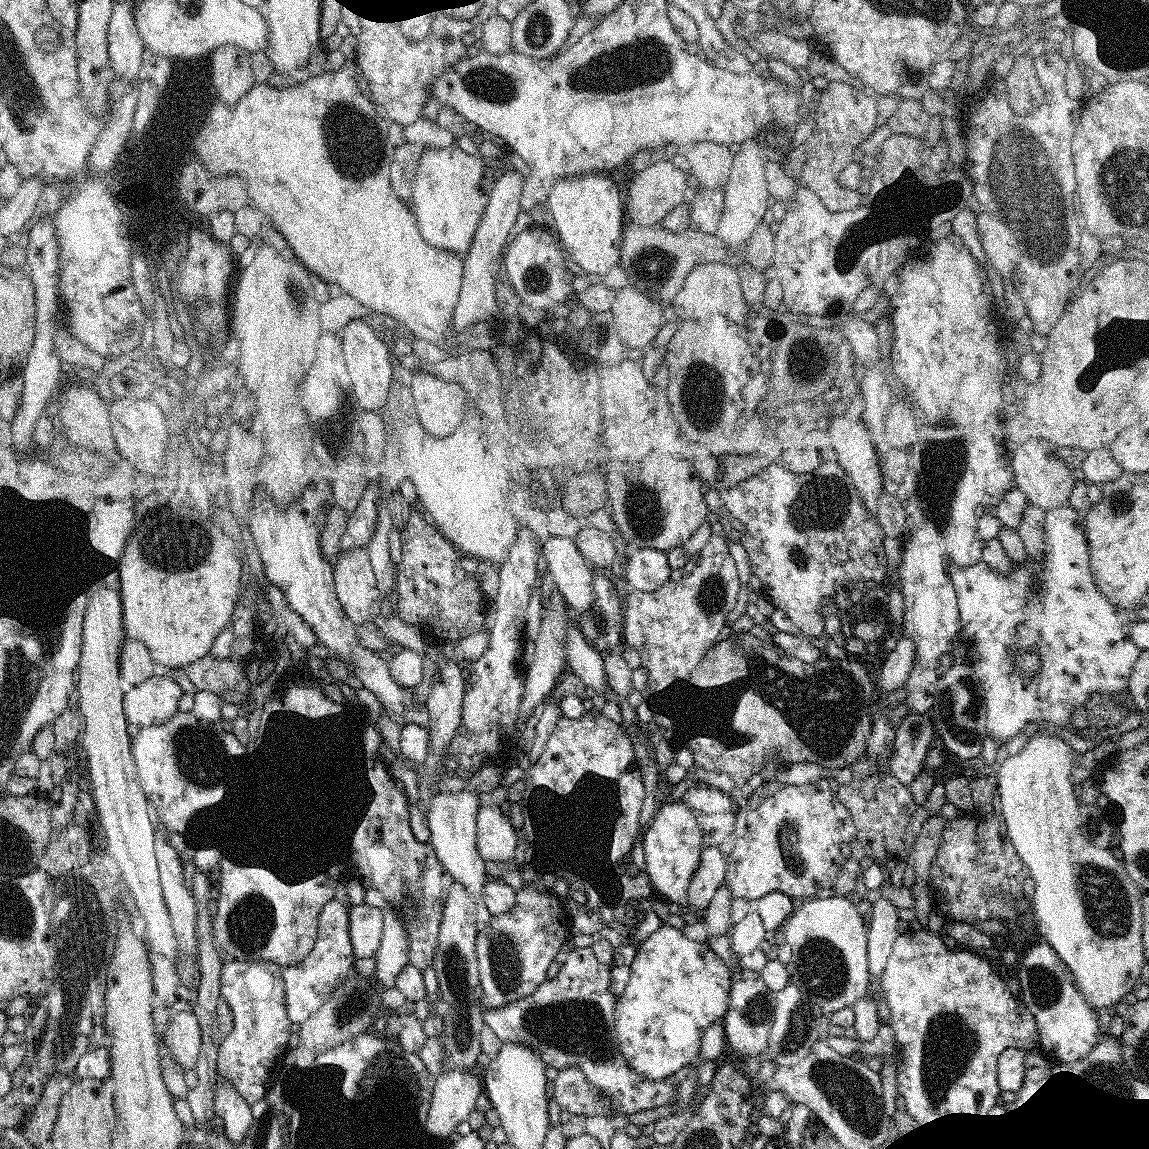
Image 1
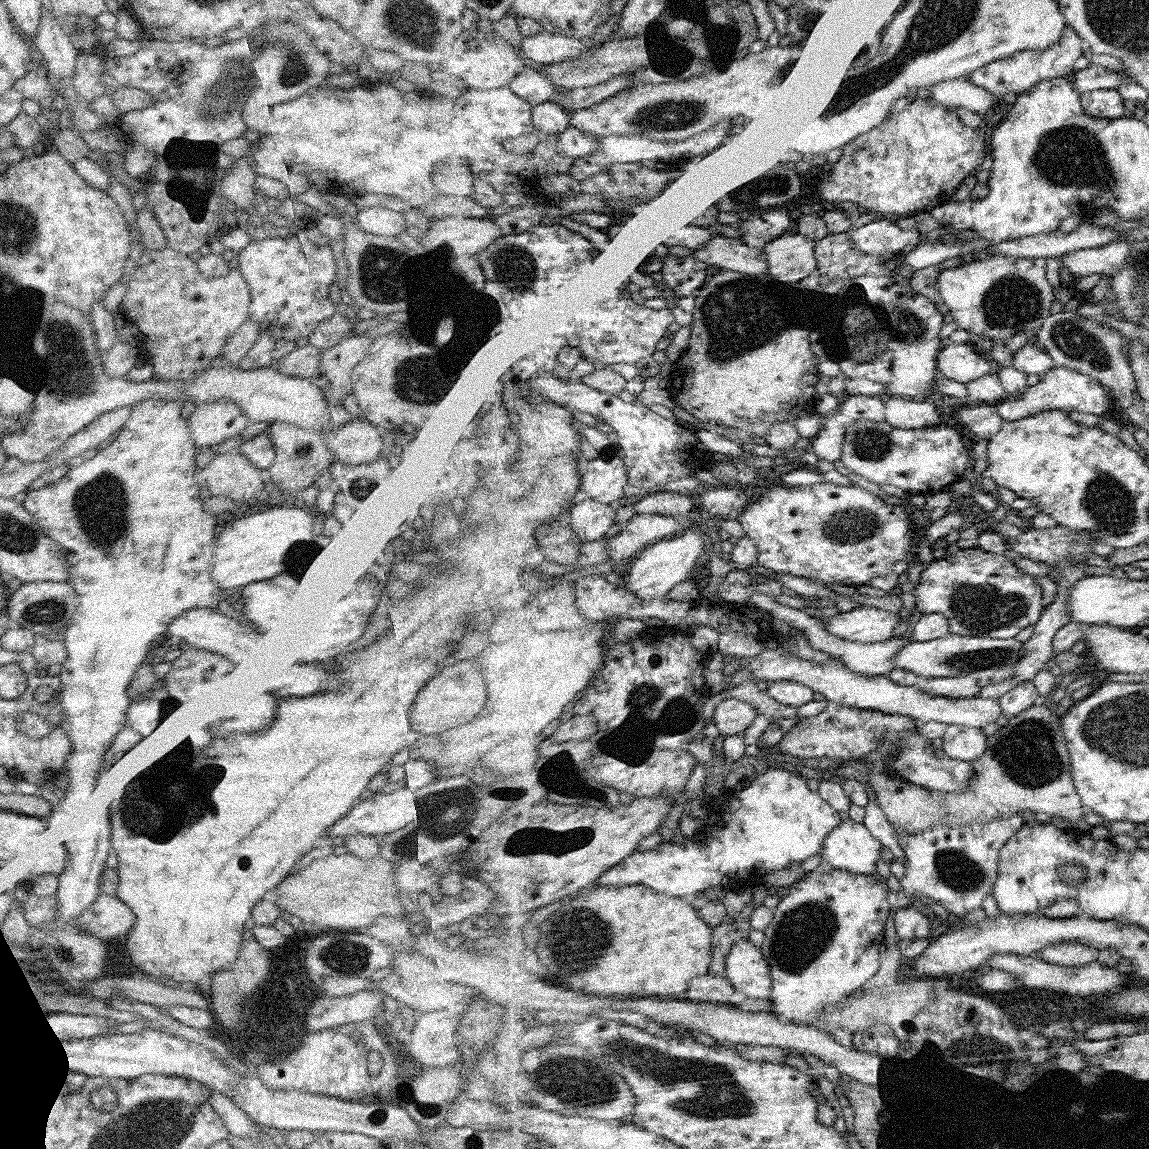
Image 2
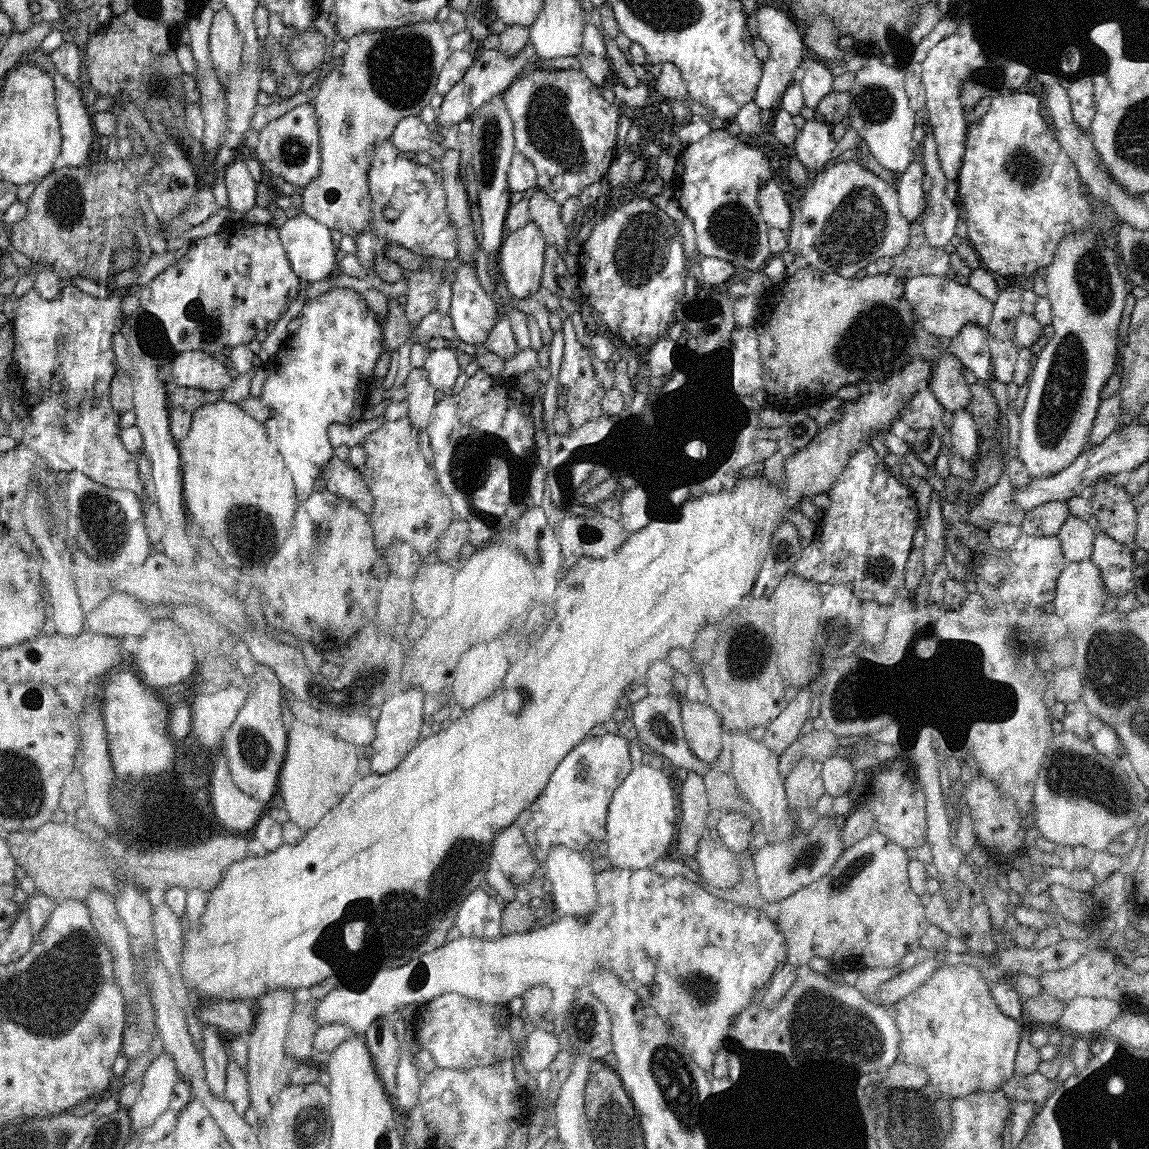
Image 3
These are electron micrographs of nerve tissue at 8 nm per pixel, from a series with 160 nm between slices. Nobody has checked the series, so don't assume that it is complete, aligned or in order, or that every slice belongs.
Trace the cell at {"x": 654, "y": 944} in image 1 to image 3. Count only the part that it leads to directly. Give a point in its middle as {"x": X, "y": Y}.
{"x": 677, "y": 7}

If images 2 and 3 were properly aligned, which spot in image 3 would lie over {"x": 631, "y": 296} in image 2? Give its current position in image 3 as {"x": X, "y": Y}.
{"x": 881, "y": 457}

